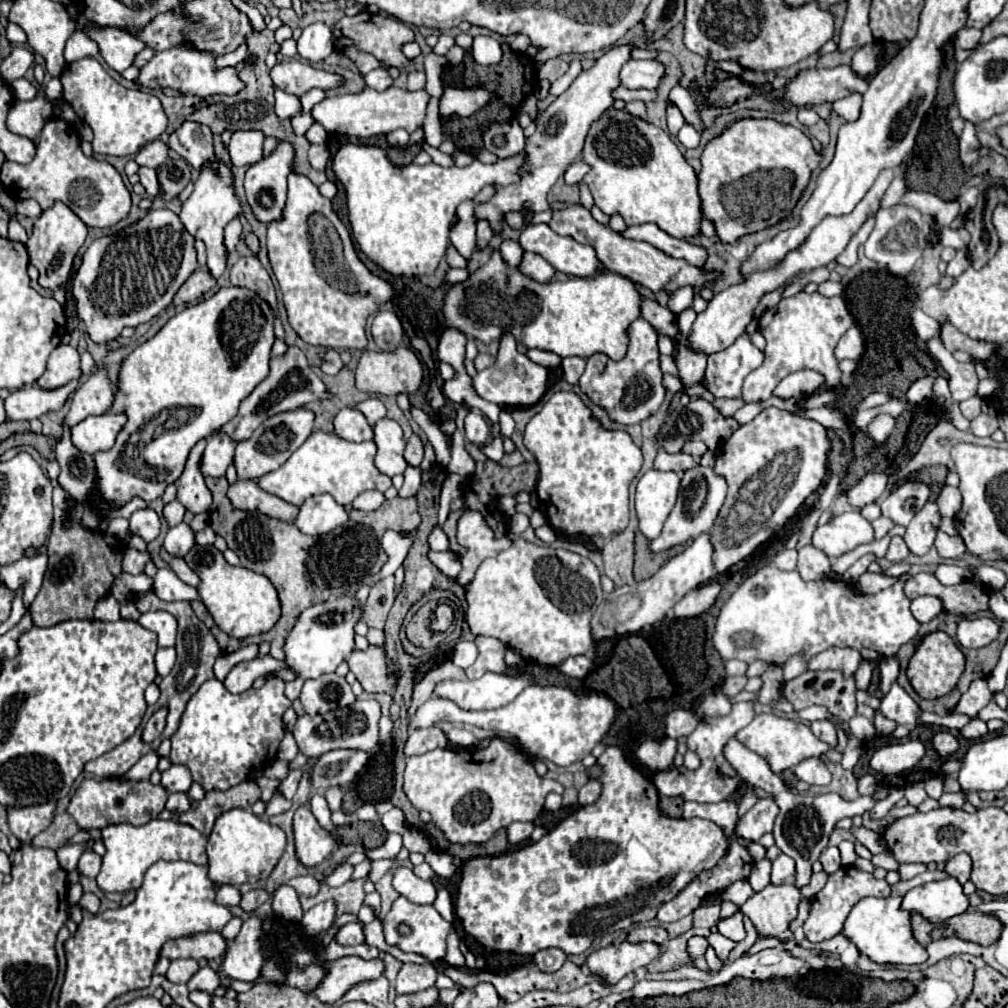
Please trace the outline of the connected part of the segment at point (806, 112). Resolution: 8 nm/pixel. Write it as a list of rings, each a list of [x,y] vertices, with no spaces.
[[[800,107],[798,109],[798,121],[804,123],[806,127],[810,127],[810,125],[818,123],[818,113],[814,109],[810,109],[810,107]]]

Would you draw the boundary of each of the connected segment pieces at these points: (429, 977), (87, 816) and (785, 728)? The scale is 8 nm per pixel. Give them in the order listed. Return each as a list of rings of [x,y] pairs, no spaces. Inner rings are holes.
[[[404,963],[398,977],[396,977],[396,993],[418,993],[424,989],[430,989],[436,983],[438,969],[432,963],[416,965],[416,963]]]
[[[122,777],[116,779],[82,779],[76,793],[68,803],[68,813],[78,823],[80,829],[104,829],[116,823],[144,825],[158,817],[168,799],[168,791],[162,785],[152,785],[150,781],[128,781]]]
[[[760,713],[760,715],[756,715],[746,727],[742,727],[736,733],[736,739],[744,747],[748,747],[750,751],[754,751],[760,757],[764,757],[774,773],[782,773],[786,769],[792,769],[802,759],[816,757],[816,755],[822,757],[830,749],[828,743],[820,741],[806,723],[792,721],[792,719],[786,719],[786,717],[778,717],[774,713]]]

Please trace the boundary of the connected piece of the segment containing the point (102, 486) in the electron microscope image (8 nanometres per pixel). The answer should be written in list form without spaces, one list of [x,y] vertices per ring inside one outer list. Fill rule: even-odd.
[[[224,287],[210,299],[190,305],[170,317],[152,339],[138,345],[122,361],[110,413],[124,413],[128,421],[118,433],[112,449],[94,453],[96,495],[102,503],[118,509],[126,505],[132,497],[142,497],[144,501],[154,501],[162,497],[164,489],[182,475],[190,449],[200,439],[206,439],[208,435],[212,435],[212,431],[218,431],[224,423],[228,423],[238,413],[240,403],[268,375],[268,361],[271,359],[272,343],[276,339],[272,321],[274,317],[270,307],[262,303],[262,299],[254,291],[242,287]],[[226,351],[234,361],[242,361],[232,367]]]

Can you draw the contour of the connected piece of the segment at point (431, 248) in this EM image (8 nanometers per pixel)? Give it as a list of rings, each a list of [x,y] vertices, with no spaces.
[[[348,143],[338,149],[338,153],[332,159],[332,171],[336,179],[344,185],[346,201],[348,201],[348,217],[352,225],[352,235],[364,255],[378,263],[382,269],[386,269],[392,275],[406,275],[406,277],[420,277],[420,275],[432,275],[440,263],[440,259],[446,253],[446,247],[450,243],[450,219],[456,213],[456,207],[466,201],[474,199],[478,191],[484,185],[508,185],[516,183],[516,171],[524,163],[524,153],[502,159],[498,163],[486,165],[478,159],[470,167],[450,167],[444,169],[436,163],[430,165],[404,165],[398,167],[388,159],[388,153],[376,145],[356,145]]]

